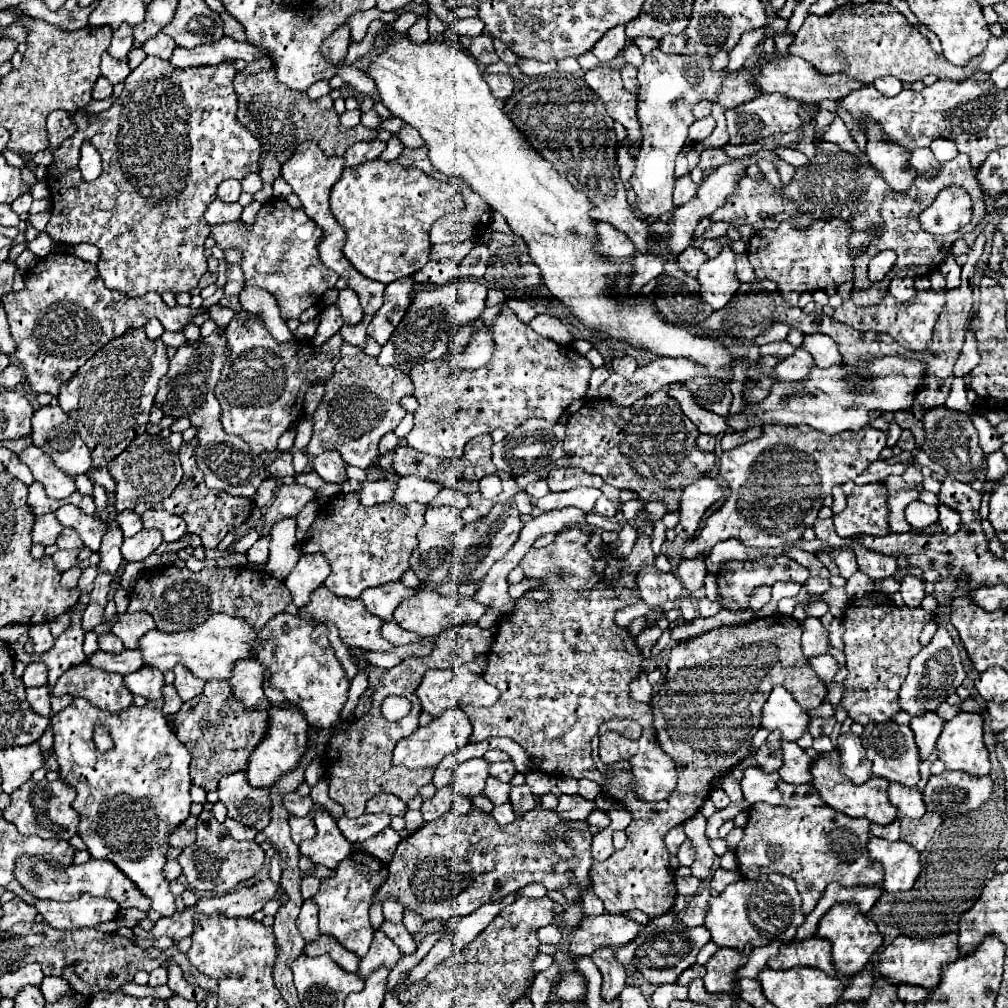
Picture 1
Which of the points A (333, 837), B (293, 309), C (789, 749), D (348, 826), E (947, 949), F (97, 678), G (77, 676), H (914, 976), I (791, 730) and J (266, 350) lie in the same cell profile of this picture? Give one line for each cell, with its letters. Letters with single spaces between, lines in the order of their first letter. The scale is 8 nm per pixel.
A
B
C
D
E H
F G
I
J

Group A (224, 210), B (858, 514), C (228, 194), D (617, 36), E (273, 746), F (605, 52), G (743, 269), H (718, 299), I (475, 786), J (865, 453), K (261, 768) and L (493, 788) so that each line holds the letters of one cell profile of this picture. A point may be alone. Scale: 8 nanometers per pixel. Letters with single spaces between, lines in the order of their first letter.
A
B
C
D F
E K
G
H
I
J
L

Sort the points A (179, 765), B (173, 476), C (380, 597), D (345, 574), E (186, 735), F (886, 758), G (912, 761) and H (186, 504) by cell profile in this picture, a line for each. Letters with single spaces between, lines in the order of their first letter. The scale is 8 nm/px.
A
B
C
D
E
F G
H

